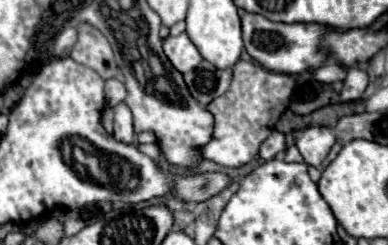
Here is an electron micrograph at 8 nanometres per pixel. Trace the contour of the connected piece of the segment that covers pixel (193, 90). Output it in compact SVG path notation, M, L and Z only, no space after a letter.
M202 60L202 68L194 68L188 74L184 74L184 80L188 84L190 94L200 102L200 104L210 104L218 96L222 96L232 80L232 70L220 70L214 64Z

